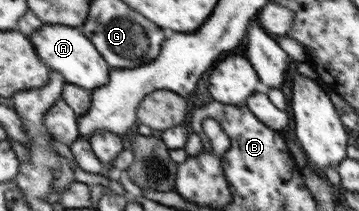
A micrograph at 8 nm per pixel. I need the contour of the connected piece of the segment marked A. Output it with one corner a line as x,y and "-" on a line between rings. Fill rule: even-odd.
43,23
28,37
32,37
33,45
36,46
37,53
40,54
44,64
59,72
66,82
84,87
87,91
93,91
109,81
112,66
80,28

